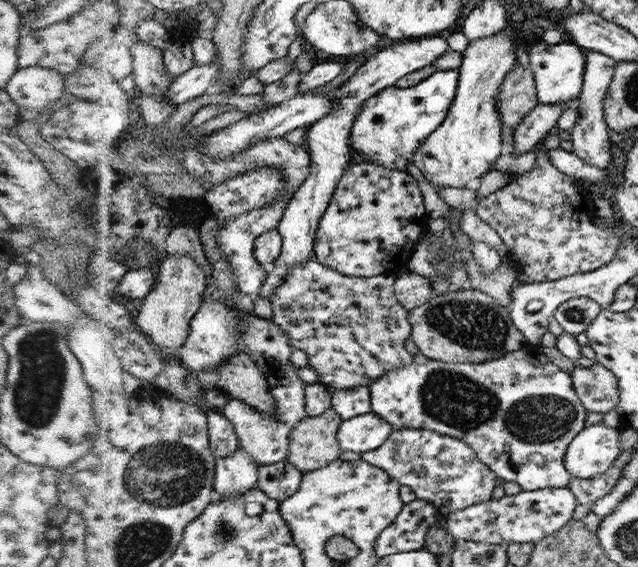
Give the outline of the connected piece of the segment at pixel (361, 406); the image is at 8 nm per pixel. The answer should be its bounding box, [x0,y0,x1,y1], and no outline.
[334,385,373,420]

